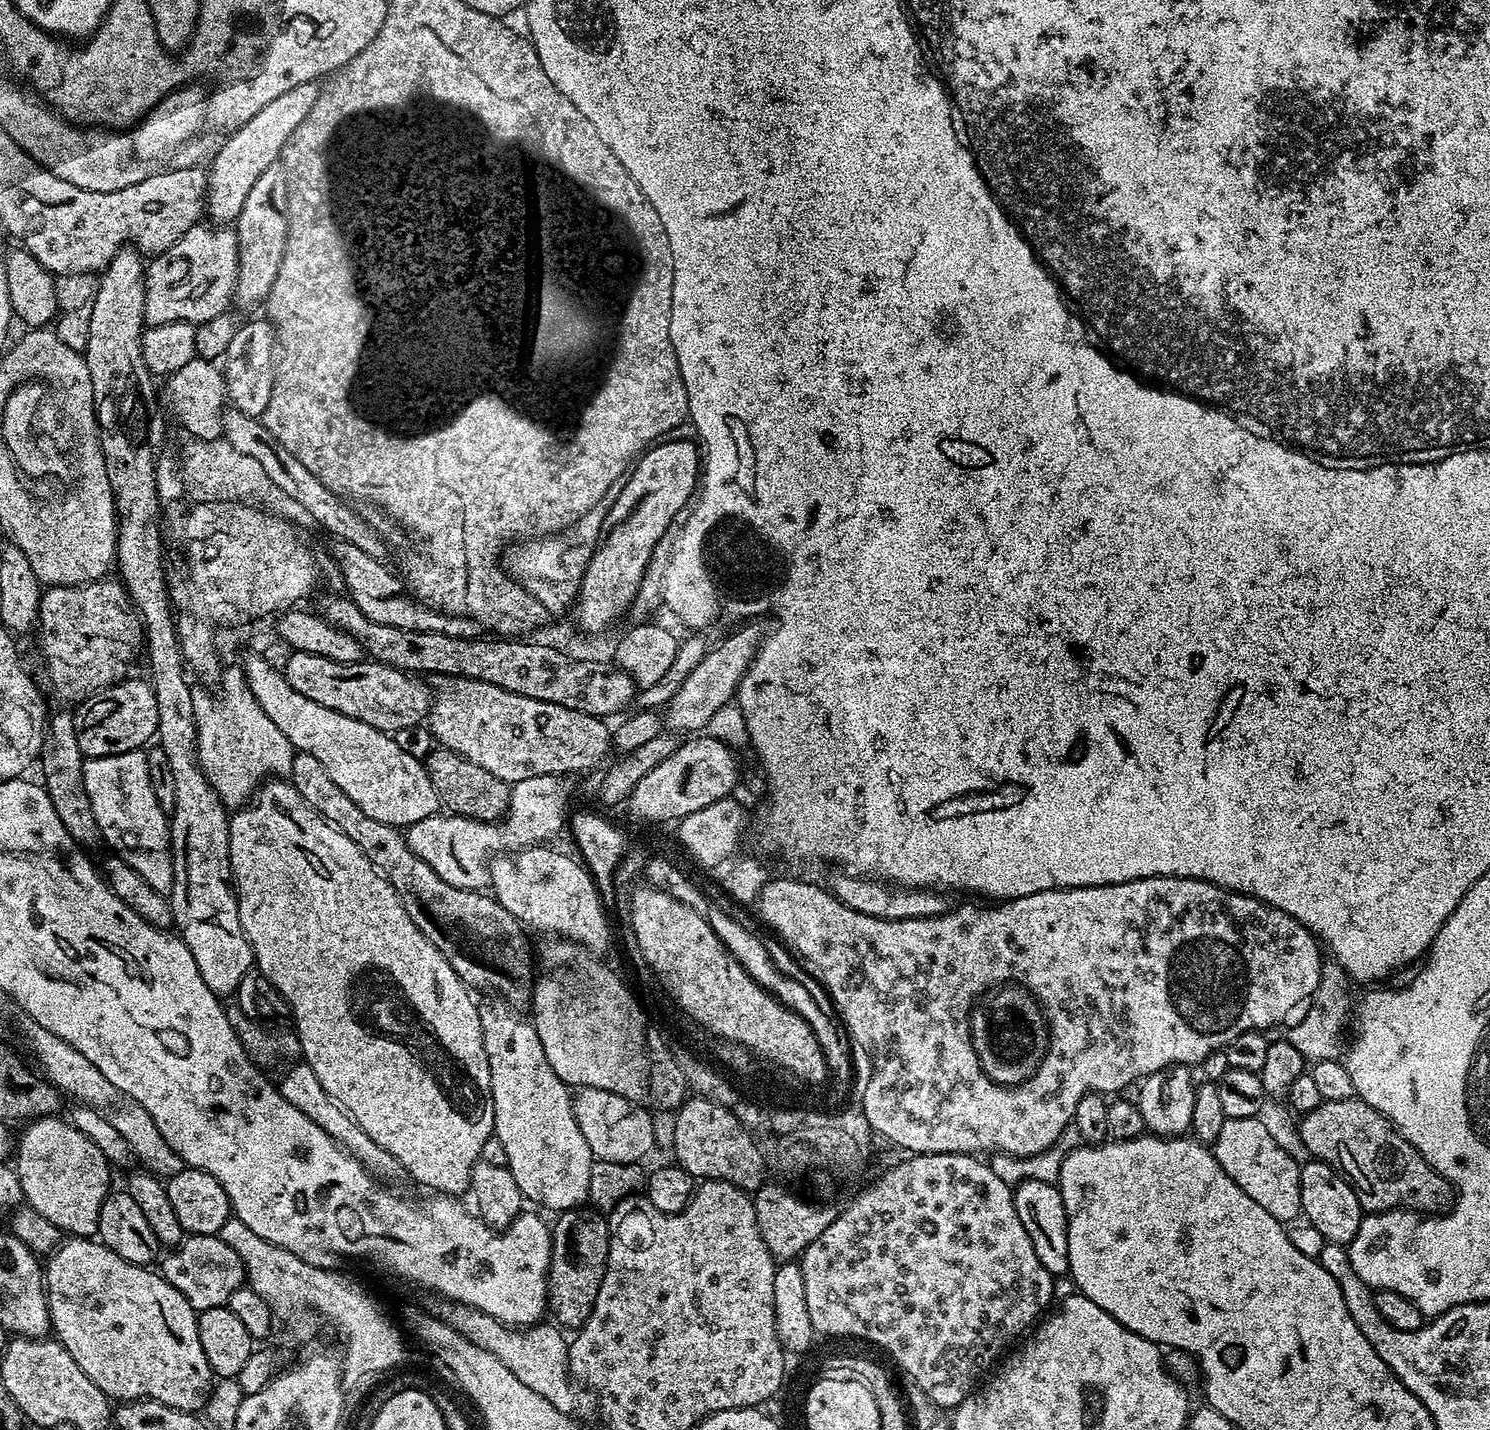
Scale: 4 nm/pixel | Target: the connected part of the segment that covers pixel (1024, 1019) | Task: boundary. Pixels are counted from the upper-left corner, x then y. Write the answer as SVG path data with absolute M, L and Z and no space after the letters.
M1001 986L983 1004L984 1009L973 1007L970 1017L972 1045L982 1070L996 1084L1025 1084L1048 1052L1048 1022L1043 1008L1019 986Z

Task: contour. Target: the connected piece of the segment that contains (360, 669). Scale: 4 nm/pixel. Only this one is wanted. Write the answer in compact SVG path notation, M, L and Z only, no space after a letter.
M292 652L289 657L282 664L286 682L290 682L298 694L314 698L318 706L338 710L338 714L358 718L366 722L366 726L374 726L389 734L400 734L396 732L425 723L430 707L430 688L428 692L427 686L420 681L423 679L413 678L407 672L377 664L368 658L361 659L359 664L343 664L305 652Z

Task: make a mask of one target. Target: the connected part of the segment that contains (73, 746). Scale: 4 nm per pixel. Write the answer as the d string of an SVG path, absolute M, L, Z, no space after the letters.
M56 712L47 717L44 725L44 737L38 757L38 769L44 777L42 783L50 794L50 802L54 802L54 810L66 826L66 834L74 838L81 846L100 844L102 837L98 830L98 822L94 818L94 810L90 810L90 798L86 794L84 781L85 756L78 750L78 736L74 734L72 712Z

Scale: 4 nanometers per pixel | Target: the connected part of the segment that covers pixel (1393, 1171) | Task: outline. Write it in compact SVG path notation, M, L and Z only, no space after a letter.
M1359 1098L1342 1102L1324 1101L1314 1110L1303 1113L1300 1120L1300 1140L1311 1159L1321 1160L1339 1170L1350 1181L1361 1209L1365 1213L1390 1212L1393 1208L1408 1209L1418 1213L1436 1214L1447 1209L1454 1200L1454 1188L1443 1176L1433 1170L1422 1154L1378 1110Z

